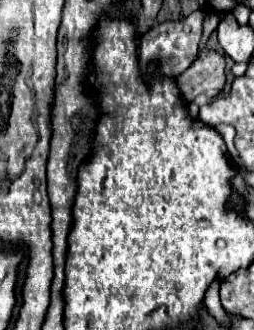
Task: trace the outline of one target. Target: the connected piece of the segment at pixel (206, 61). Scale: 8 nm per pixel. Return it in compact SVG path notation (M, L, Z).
M210 49L200 51L194 65L188 71L184 71L184 75L180 75L176 81L182 101L190 103L198 95L206 95L212 99L224 89L226 83L224 57Z

